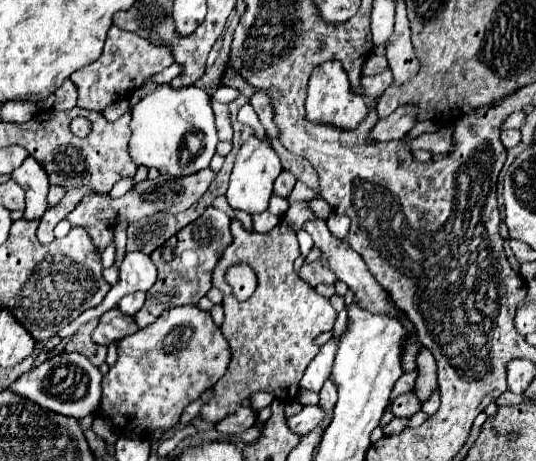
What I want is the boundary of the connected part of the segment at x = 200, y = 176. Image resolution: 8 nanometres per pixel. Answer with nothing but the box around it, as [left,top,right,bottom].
[66,167,214,253]

